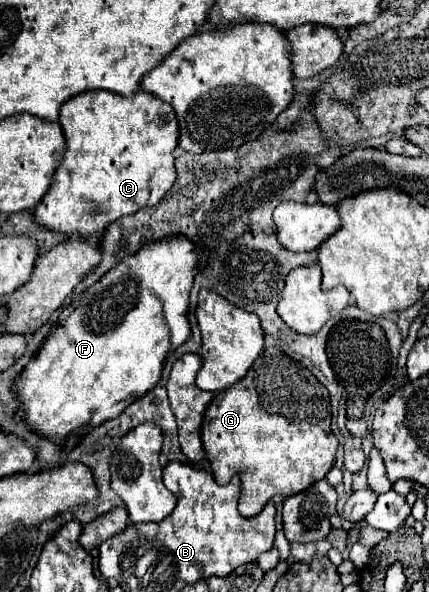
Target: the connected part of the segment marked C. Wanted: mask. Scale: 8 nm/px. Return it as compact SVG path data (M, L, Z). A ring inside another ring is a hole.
M87 90L83 94L77 94L75 98L69 98L61 106L59 124L61 124L65 140L67 140L67 152L63 156L61 166L57 168L57 172L53 176L49 192L43 196L43 200L39 202L39 206L33 212L37 224L41 224L41 226L45 226L49 230L55 230L55 232L65 232L65 234L77 232L81 236L95 236L95 234L101 234L117 218L121 218L125 214L135 214L143 206L155 206L167 194L167 190L171 190L171 186L175 182L175 156L173 156L173 150L177 148L177 140L179 140L179 122L177 122L177 114L175 114L173 106L167 104L167 102L163 102L161 98L155 98L153 94L147 94L145 90L137 90L129 98L123 98L121 94L111 94L109 90Z

